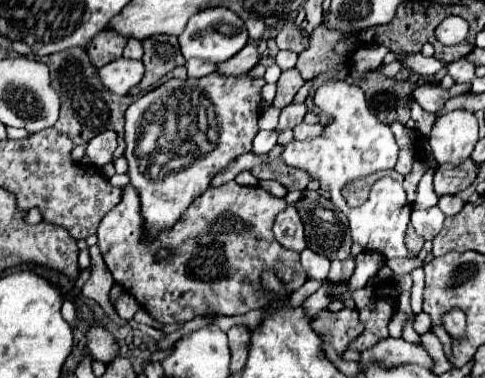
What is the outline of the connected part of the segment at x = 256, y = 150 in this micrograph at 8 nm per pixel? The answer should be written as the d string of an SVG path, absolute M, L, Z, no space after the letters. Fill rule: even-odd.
M259 131L257 137L253 139L253 155L267 155L277 143L277 133L275 131Z

